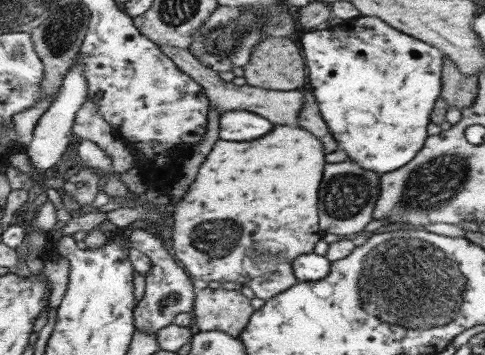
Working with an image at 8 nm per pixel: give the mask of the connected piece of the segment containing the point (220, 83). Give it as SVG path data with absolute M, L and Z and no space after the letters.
M159 44L159 46L167 53L167 56L170 56L175 61L175 64L179 65L179 68L183 69L183 72L186 72L199 84L203 85L210 98L211 106L214 106L220 115L235 109L249 109L251 112L257 112L261 116L267 117L275 126L297 126L300 121L300 111L304 109L306 101L305 89L282 91L279 89L257 88L249 84L237 86L231 81L225 82L216 70L204 65L188 49L179 46L167 46L166 44Z

